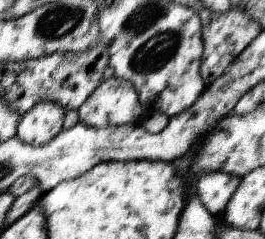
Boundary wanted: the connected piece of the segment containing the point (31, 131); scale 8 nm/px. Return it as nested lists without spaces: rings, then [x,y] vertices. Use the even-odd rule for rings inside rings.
[[[40,100],[19,121],[16,137],[26,144],[44,146],[63,130],[67,111],[50,100]]]

